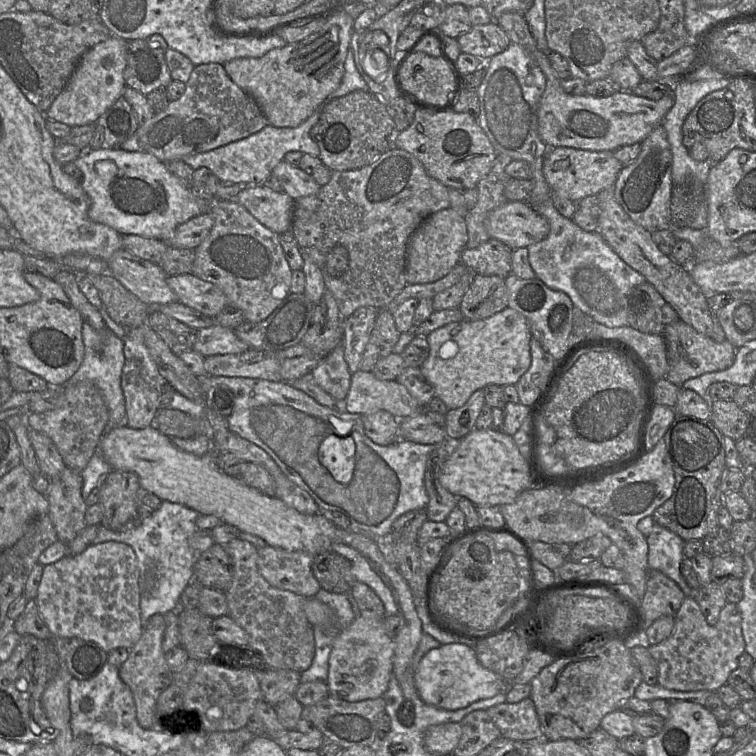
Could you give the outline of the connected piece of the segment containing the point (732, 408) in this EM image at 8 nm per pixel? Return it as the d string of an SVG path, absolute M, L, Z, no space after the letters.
M732 399L710 400L711 421L724 436L735 441L745 436L748 414Z

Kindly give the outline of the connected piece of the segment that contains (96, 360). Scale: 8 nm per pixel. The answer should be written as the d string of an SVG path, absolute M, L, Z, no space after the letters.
M103 306L99 309L99 313L106 325L106 328L101 331L95 331L87 322L84 321L82 339L85 347L85 355L80 368L67 381L67 383L76 383L88 380L99 388L109 413L107 432L119 425L125 425L126 408L121 388L121 376L125 364L123 340L127 334L127 330L113 321Z

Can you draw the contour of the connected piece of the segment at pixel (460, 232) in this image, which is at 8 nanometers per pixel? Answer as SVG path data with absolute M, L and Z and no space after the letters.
M451 208L427 217L413 232L407 243L405 277L407 284L435 282L461 262L461 254L468 241L464 216Z

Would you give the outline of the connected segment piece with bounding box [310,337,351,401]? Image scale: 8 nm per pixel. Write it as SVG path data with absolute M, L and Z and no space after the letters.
M343 337L342 342L333 348L333 350L325 358L323 358L315 368L313 368L310 374L312 375L315 383L336 401L345 400L350 388L351 372L344 360Z

